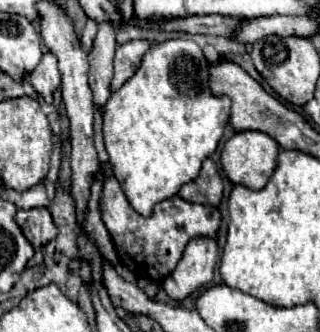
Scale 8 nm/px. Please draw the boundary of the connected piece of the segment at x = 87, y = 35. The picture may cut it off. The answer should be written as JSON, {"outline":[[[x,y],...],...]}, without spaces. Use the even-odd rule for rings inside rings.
{"outline":[[[88,19],[80,38],[81,46],[86,53],[92,51],[92,41],[96,37],[96,31],[98,31],[98,23],[92,19]]]}

